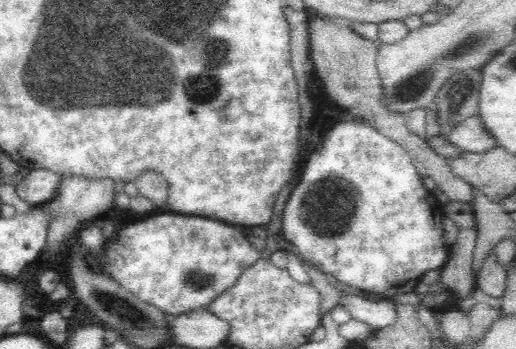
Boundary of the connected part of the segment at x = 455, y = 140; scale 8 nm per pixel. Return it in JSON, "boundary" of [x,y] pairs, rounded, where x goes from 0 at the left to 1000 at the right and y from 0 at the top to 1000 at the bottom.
{"boundary":[[[924,327],[878,364],[878,375],[866,387],[866,404],[893,433],[913,438],[936,438],[963,415],[963,401],[944,378]]]}

